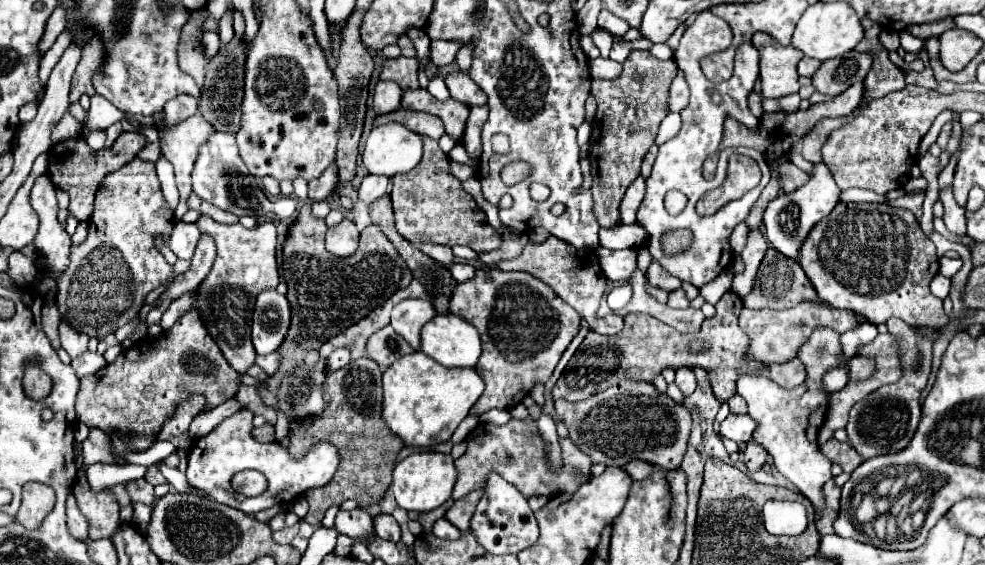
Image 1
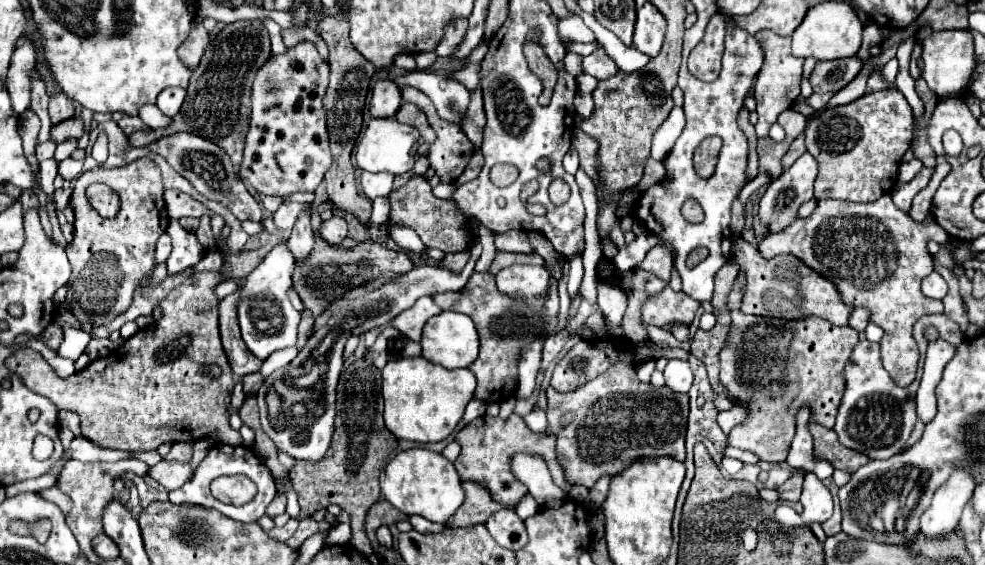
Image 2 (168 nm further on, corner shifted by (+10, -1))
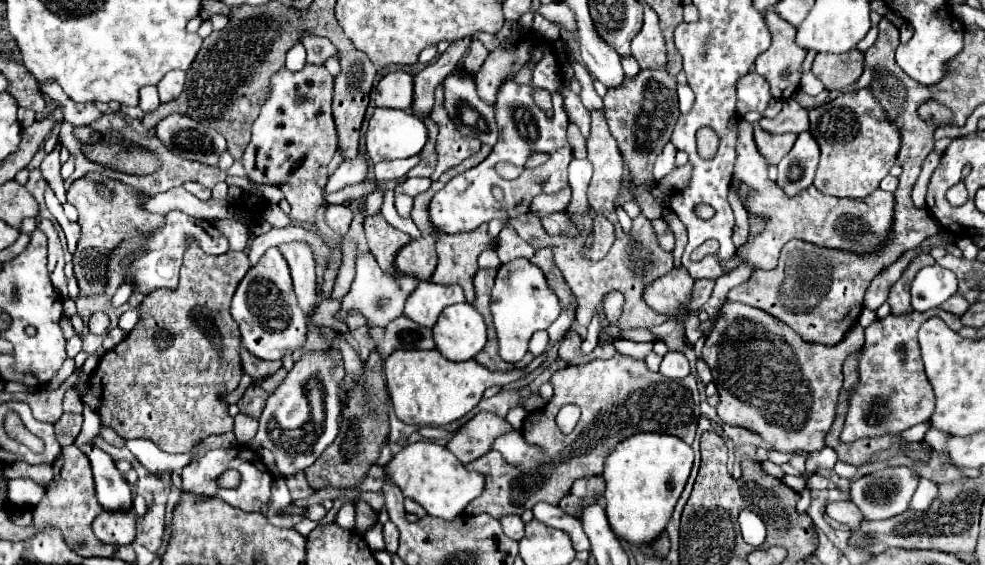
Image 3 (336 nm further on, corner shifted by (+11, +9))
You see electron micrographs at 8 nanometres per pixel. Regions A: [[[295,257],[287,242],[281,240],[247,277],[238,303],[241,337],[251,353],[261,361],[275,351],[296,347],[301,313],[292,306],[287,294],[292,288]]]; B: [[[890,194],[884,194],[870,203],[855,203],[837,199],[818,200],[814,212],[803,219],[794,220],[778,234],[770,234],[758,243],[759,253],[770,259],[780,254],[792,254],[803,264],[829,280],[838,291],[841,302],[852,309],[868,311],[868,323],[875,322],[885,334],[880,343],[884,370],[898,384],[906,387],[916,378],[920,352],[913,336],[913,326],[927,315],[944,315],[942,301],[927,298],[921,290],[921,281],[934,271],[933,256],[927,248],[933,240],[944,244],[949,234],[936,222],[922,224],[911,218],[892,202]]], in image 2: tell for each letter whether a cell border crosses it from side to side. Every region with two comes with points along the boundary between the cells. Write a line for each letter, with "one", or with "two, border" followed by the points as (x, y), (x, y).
A: one
B: one

